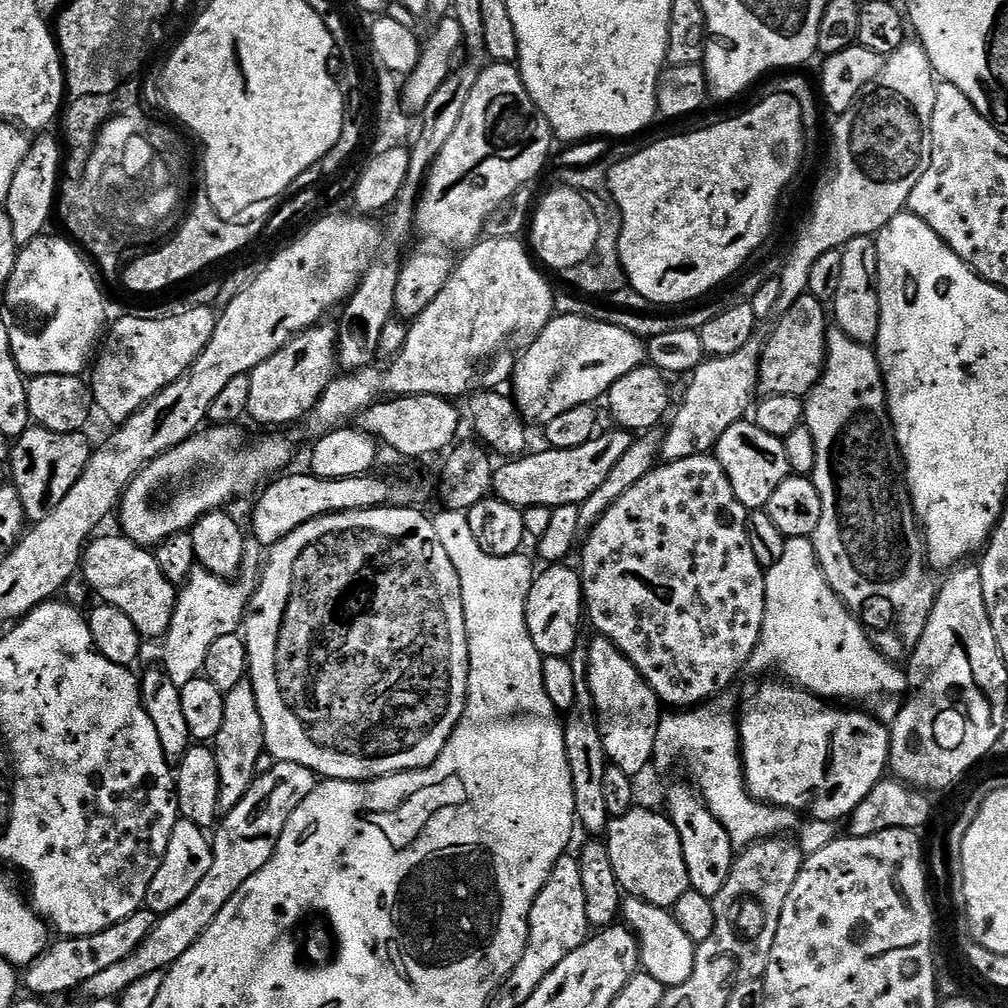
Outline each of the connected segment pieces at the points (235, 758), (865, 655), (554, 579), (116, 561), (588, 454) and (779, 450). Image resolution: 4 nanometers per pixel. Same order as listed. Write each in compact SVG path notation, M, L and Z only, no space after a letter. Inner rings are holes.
M245 680L234 690L225 693L222 726L212 738L214 740L212 749L215 761L218 762L220 782L217 817L221 818L235 811L241 805L239 803L254 778L258 757L265 753L263 736L262 718L258 712L252 684Z
M794 536L785 539L782 558L767 569L764 578L766 590L766 610L760 637L756 649L752 651L746 668L752 672L768 672L773 668L781 672L785 681L802 688L813 696L832 698L841 696L844 700L860 700L863 696L880 696L883 692L903 693L906 688L906 676L891 663L889 657L877 650L873 637L863 624L853 616L852 611L834 594L830 582L820 569L816 557L816 548L806 536Z
M561 562L545 567L544 573L537 575L530 586L530 594L526 598L526 626L530 630L530 638L541 656L571 657L572 651L578 647L576 640L580 636L580 616L585 615L584 589L580 583L580 573L575 567L567 568Z
M123 534L100 536L91 541L82 553L82 576L106 604L113 604L134 622L141 637L159 641L166 637L174 614L177 589L164 577L155 555L145 545L135 544Z
M613 429L594 436L582 446L549 447L501 463L502 466L495 469L492 477L495 497L521 510L538 506L550 510L562 505L584 503L602 486L610 470L628 449L629 441L624 440L624 434L619 429Z
M745 418L730 426L720 438L714 441L714 455L717 462L726 470L726 478L730 478L730 486L749 510L763 509L770 502L770 494L790 474L786 446L783 439L774 434L766 434L751 419Z

